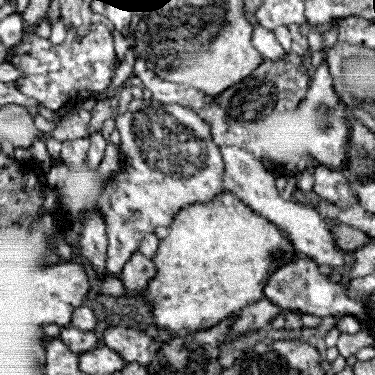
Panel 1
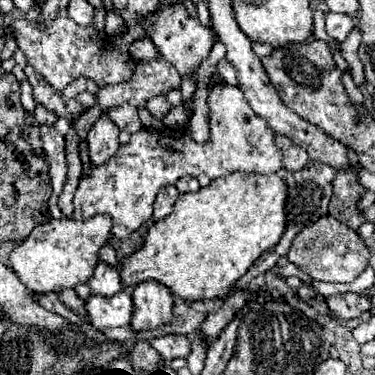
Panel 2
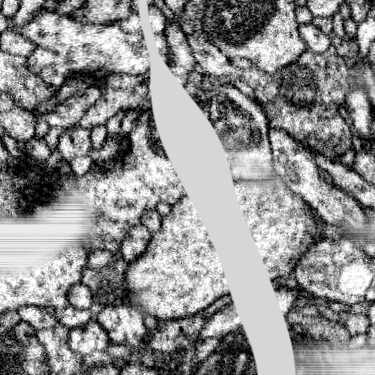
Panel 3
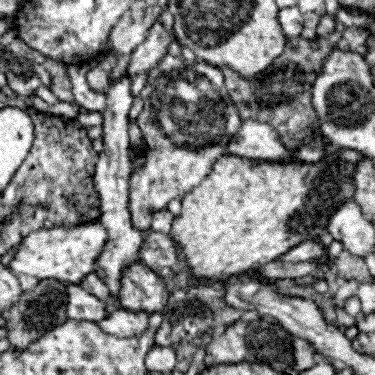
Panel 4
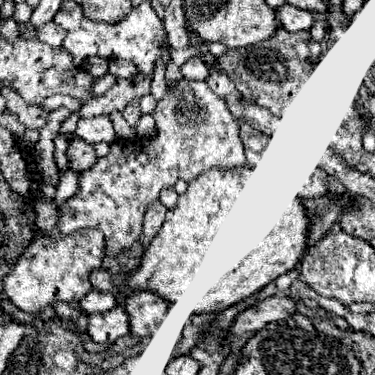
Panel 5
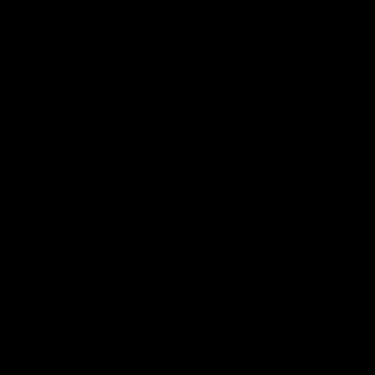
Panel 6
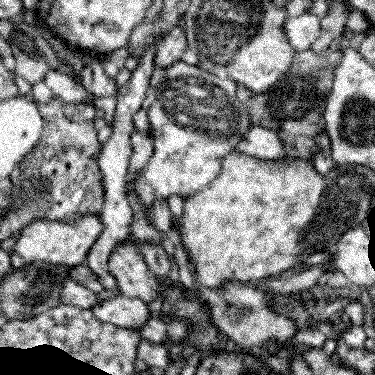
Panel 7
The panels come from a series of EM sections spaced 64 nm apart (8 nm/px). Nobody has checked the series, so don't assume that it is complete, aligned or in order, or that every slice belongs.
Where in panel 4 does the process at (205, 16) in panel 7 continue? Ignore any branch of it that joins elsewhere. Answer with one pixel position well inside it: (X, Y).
(225, 15)

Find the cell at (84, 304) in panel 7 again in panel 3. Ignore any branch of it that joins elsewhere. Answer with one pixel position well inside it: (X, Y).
(71, 317)

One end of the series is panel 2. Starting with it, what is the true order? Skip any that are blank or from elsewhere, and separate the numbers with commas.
2, 5, 3, 1, 4, 7

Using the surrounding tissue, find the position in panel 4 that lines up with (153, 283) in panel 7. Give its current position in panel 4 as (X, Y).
(161, 285)

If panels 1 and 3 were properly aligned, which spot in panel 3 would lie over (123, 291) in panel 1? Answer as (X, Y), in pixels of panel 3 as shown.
(122, 267)

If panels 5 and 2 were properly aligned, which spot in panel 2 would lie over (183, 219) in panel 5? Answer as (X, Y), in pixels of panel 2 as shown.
(199, 210)

